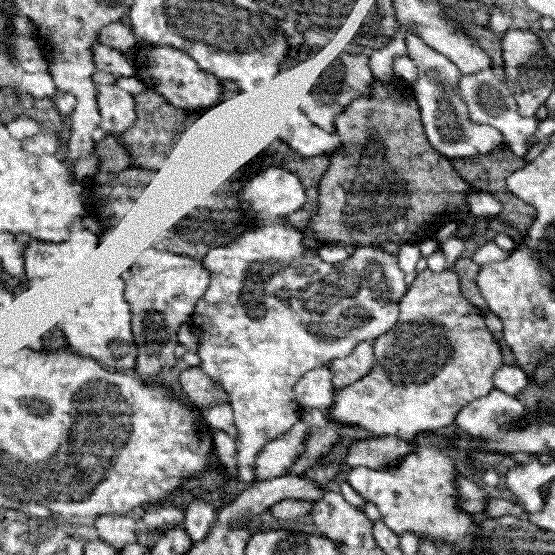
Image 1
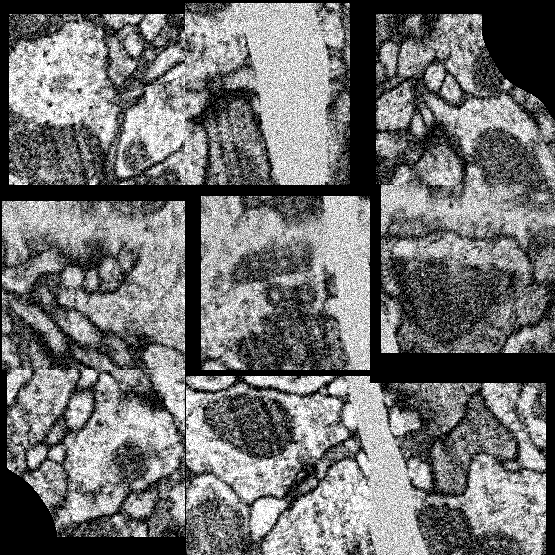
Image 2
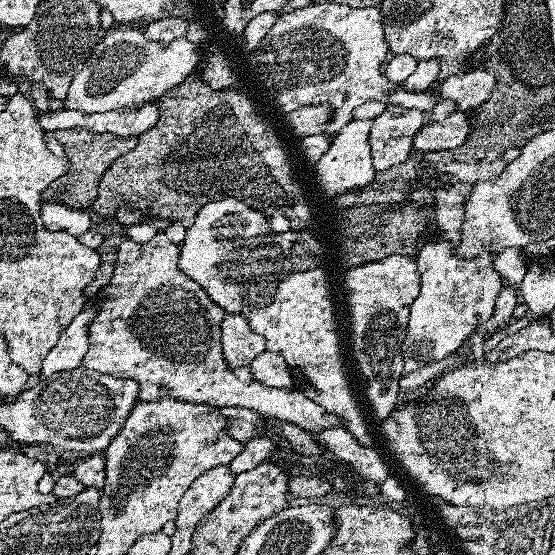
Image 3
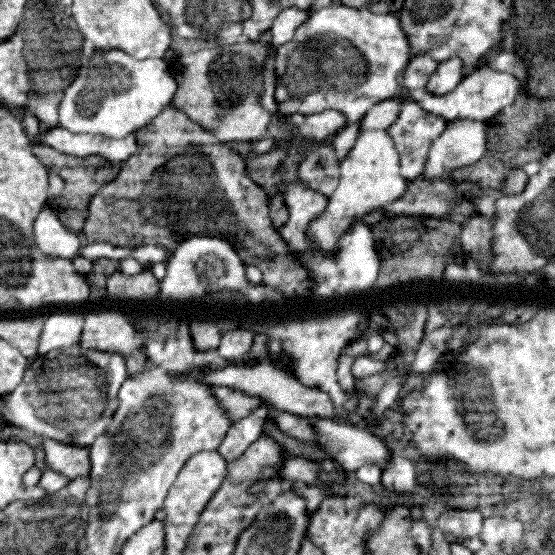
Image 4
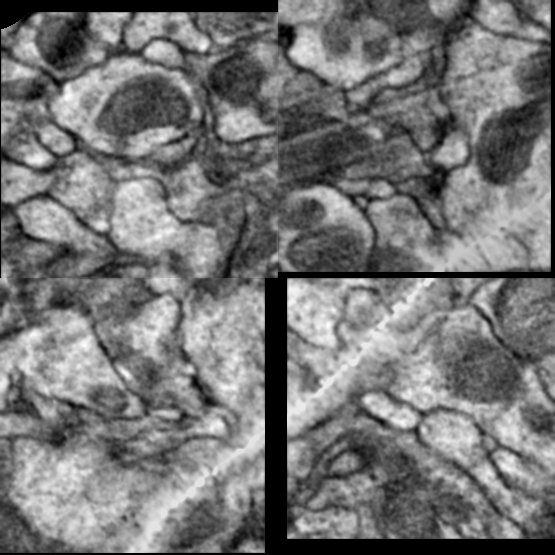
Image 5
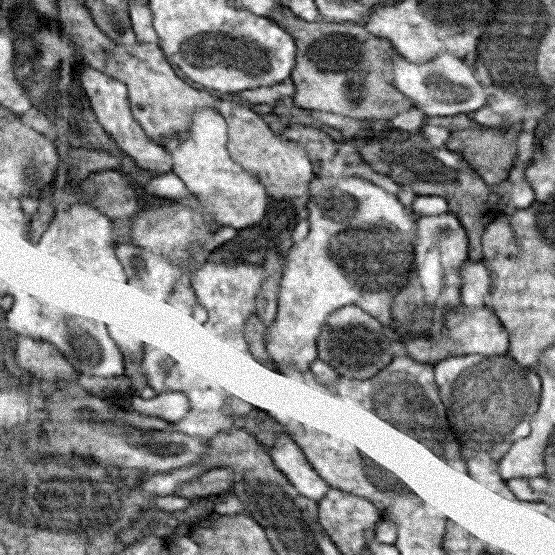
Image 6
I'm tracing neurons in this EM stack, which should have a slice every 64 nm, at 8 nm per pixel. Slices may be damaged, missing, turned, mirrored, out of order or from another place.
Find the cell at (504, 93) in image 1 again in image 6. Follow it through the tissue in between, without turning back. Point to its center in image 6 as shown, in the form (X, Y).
(446, 88)

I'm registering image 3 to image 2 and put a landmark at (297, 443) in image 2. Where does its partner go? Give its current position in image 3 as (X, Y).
(134, 296)

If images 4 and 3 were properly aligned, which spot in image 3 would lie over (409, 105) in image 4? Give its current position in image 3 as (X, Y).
(389, 99)

